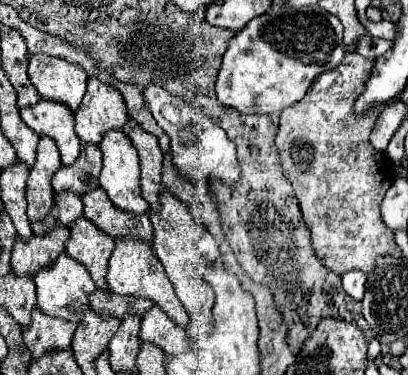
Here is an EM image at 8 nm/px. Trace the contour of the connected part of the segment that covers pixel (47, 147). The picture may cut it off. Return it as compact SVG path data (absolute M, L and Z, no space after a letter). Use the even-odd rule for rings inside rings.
M40 136L36 162L30 168L30 176L28 176L28 184L26 184L30 220L44 218L48 214L48 210L52 208L54 190L50 186L50 180L60 166L62 166L62 162L60 162L60 152L56 150L56 142L52 142L52 138L48 138L48 136Z

